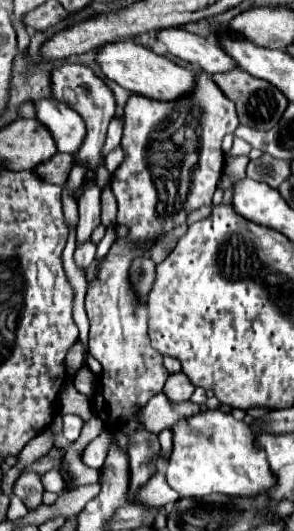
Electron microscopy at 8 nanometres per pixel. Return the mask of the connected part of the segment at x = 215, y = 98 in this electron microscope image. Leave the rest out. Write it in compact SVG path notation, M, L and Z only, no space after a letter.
M201 73L199 83L195 87L195 95L191 99L179 99L179 103L155 103L151 99L143 99L141 95L131 95L125 105L123 115L123 141L121 149L125 153L123 163L111 175L111 189L117 199L117 225L127 227L125 237L117 237L111 245L103 263L99 263L99 271L89 283L89 291L85 297L85 311L89 317L89 353L101 363L103 371L99 377L99 391L93 399L95 415L105 423L105 427L117 429L119 421L131 417L139 407L145 407L147 401L163 391L163 385L169 377L167 369L163 367L163 355L151 347L147 335L147 321L149 311L143 297L133 291L129 281L131 261L141 257L153 241L159 241L165 233L185 223L187 215L203 205L211 205L213 193L221 179L223 171L223 151L221 141L227 133L233 133L239 125L235 115L235 105L221 95L219 87L209 81L205 73Z

